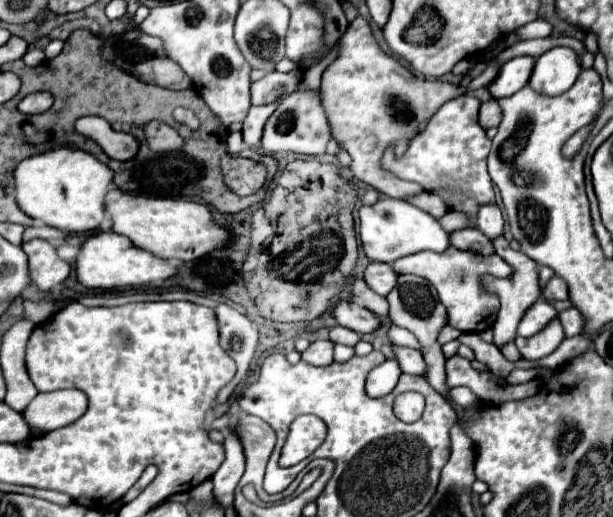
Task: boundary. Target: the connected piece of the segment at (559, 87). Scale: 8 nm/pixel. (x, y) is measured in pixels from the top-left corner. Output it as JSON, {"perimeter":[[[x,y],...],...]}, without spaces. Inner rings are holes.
{"perimeter":[[[556,46],[536,58],[528,86],[538,94],[558,96],[576,82],[580,70],[578,54],[572,48]]]}

